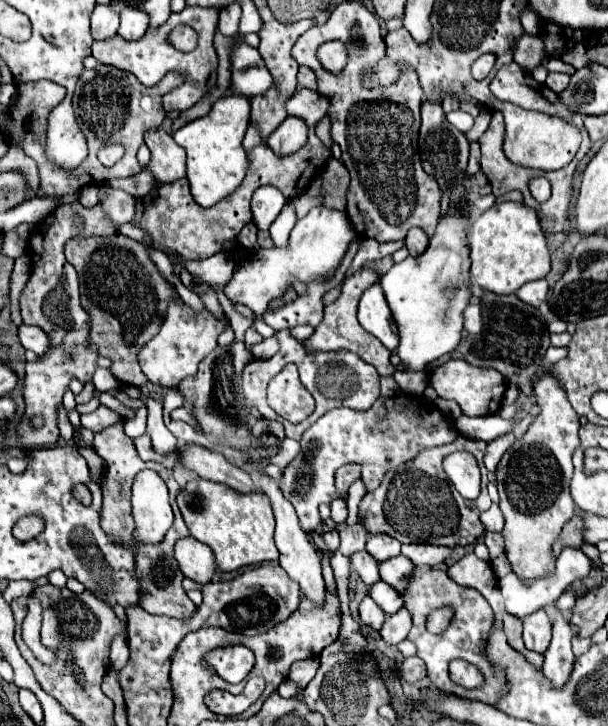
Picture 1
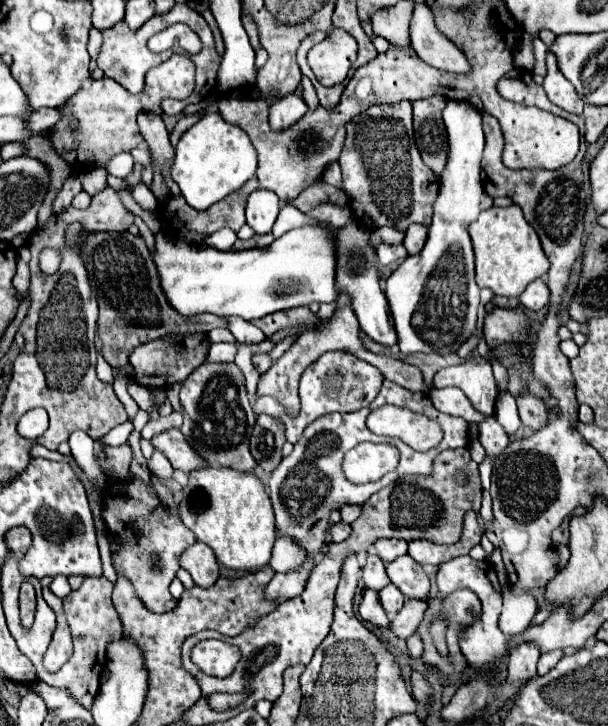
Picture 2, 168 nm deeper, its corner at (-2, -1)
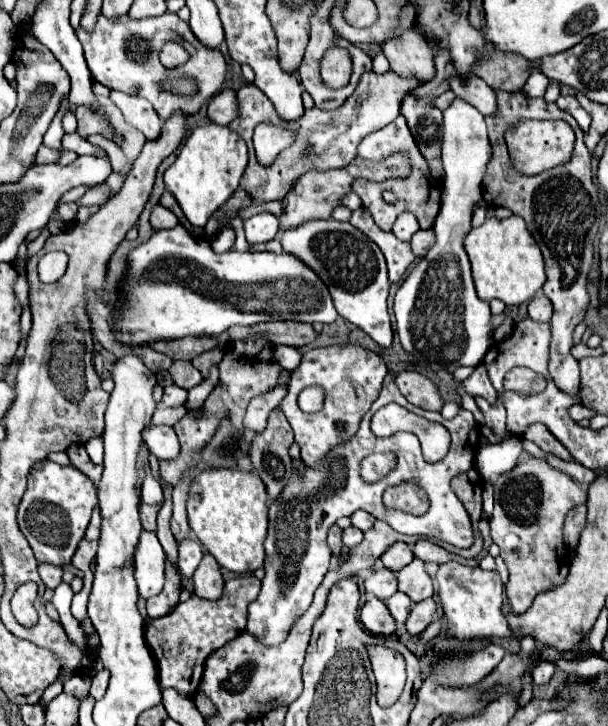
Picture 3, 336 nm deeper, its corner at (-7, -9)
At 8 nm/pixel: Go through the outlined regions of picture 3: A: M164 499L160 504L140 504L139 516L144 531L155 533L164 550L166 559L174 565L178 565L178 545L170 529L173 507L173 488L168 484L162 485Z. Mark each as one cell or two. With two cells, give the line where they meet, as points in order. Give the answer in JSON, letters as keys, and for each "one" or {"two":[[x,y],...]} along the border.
{"A":{"two":[[163,499],[156,515],[155,532]]}}

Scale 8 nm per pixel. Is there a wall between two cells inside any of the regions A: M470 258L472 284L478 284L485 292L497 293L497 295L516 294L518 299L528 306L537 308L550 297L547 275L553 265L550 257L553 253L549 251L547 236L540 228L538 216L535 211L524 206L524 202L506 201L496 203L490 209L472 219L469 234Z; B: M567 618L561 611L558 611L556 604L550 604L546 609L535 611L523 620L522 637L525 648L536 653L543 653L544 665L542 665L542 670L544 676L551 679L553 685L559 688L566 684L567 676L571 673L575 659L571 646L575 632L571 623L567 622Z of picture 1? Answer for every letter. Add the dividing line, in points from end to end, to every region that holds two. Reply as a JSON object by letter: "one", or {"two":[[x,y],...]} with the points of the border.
{"A":{"two":[[546,278],[540,277],[530,280],[516,293]]},"B":{"two":[[546,609],[546,614],[552,624],[550,640],[543,654]]}}

